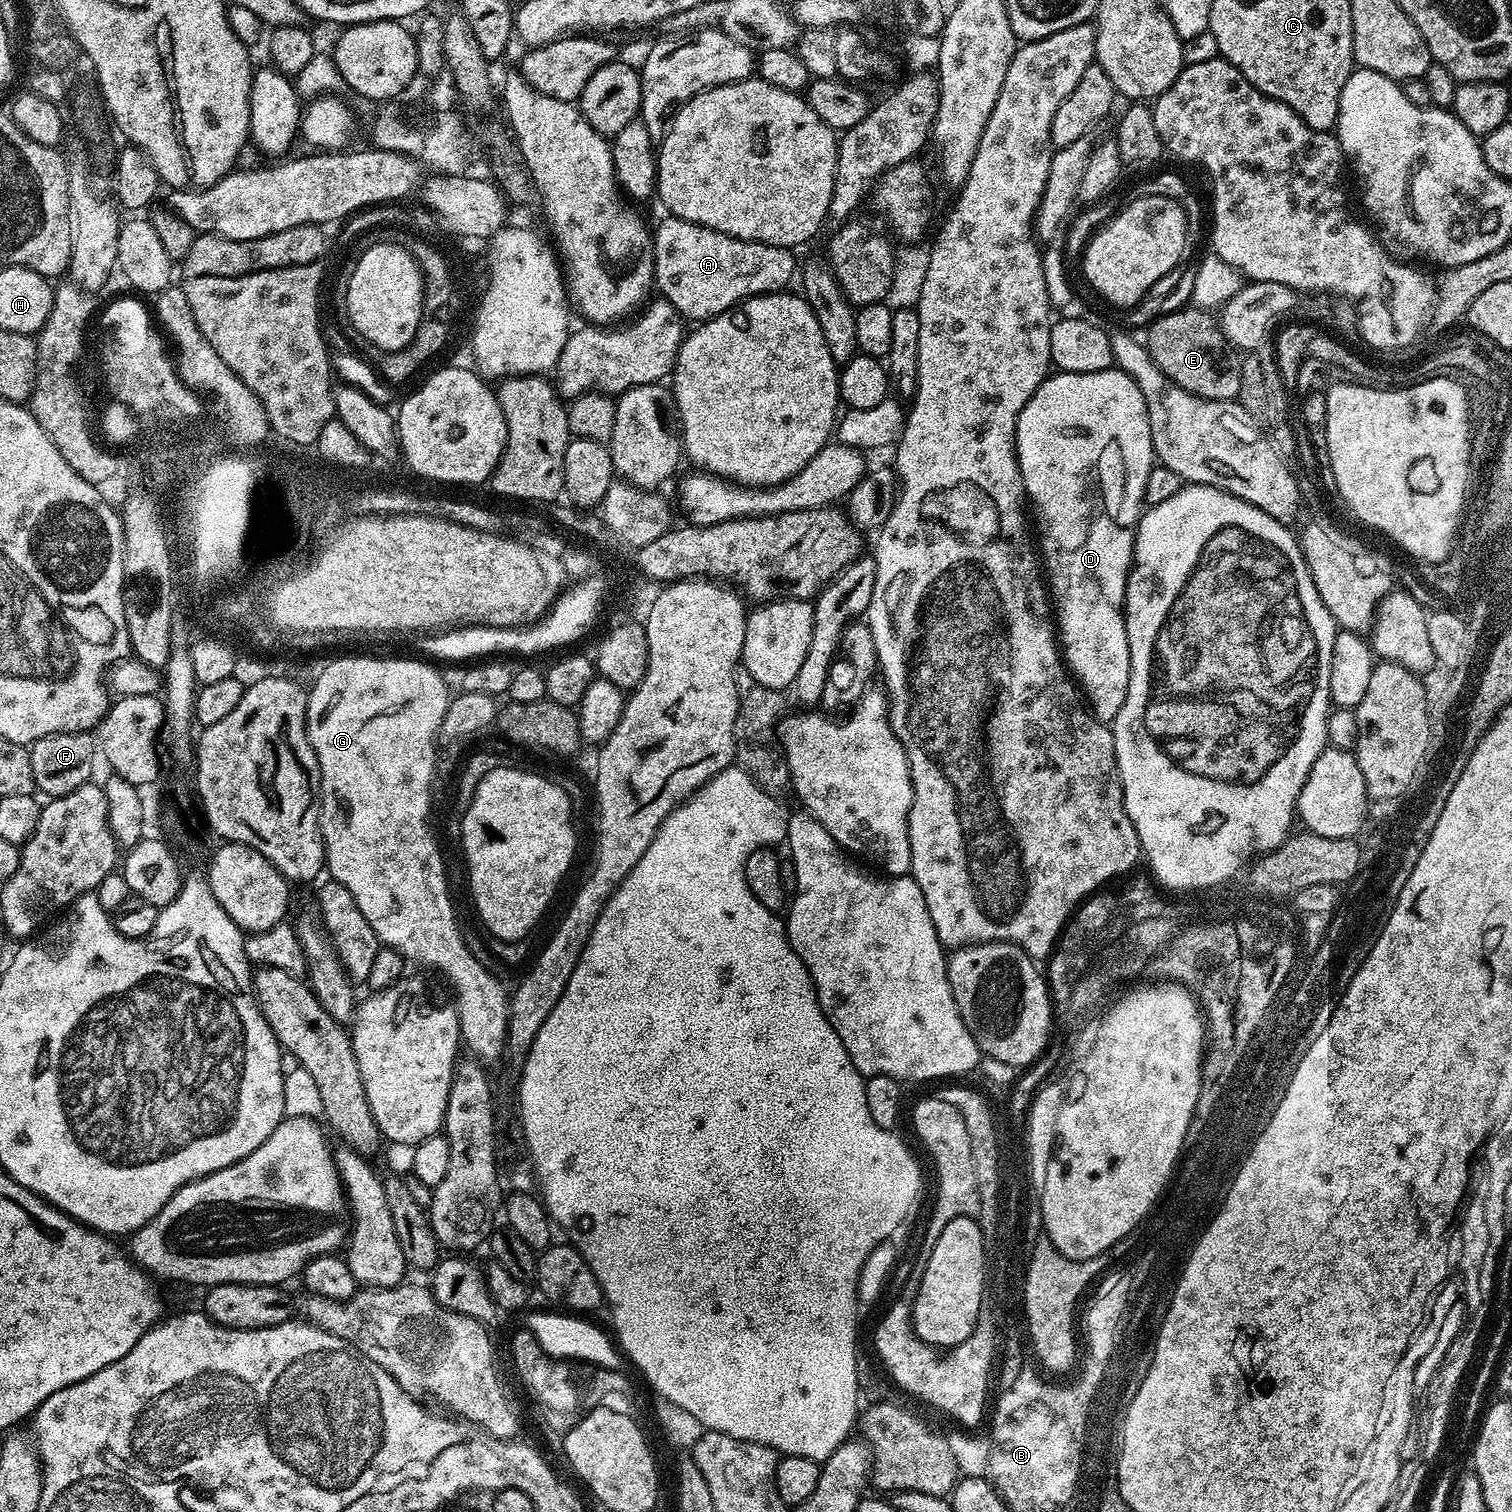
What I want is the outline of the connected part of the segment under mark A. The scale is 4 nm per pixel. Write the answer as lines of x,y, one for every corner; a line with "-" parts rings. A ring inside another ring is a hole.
668,214
660,225
655,225
652,252
656,256
655,287
660,288
659,295
668,300
680,313
681,317
692,319
692,322
703,322
712,316
722,314
727,308
750,296
762,296
770,292
779,292
789,287
796,260
787,248
773,244
759,244
753,240
740,240
737,236
727,236
713,228
707,228
694,222

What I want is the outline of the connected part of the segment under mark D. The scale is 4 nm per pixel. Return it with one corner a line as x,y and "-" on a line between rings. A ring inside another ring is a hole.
1115,366
1101,372
1057,371
1054,382
1045,378
1040,384
1044,387
1040,406
1044,400
1044,408
1048,408
1048,412
1038,412
1038,398
1032,396
1030,402
1026,402
1016,427
1016,458
1020,461
1020,477
1027,499
1041,518
1038,548
1054,601
1054,620
1058,625
1062,659
1069,673
1078,681
1092,715
1097,720
1111,722
1126,702
1132,673
1124,625
1124,595
1128,572
1134,563
1132,548
1136,544
1138,520
1135,515
1120,516
1120,512
1132,512
1136,503
1139,505
1143,501
1146,478
1154,467
1146,402
1142,398
1142,390
1138,390
1132,378
-
1068,458
1072,466
1066,466
-
1070,472
1080,472
1080,476
1088,476
1088,480
1094,476
1100,486
1100,494
1096,494
1098,500
1092,500
1090,504
1088,500
1080,500
1080,496
1076,496
1076,482
1066,480
1066,474

